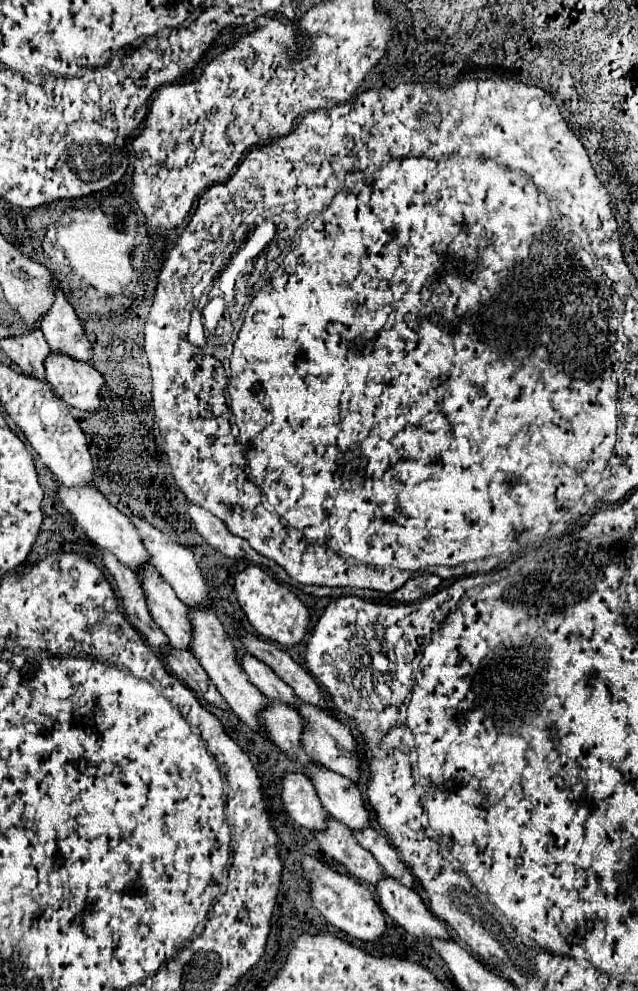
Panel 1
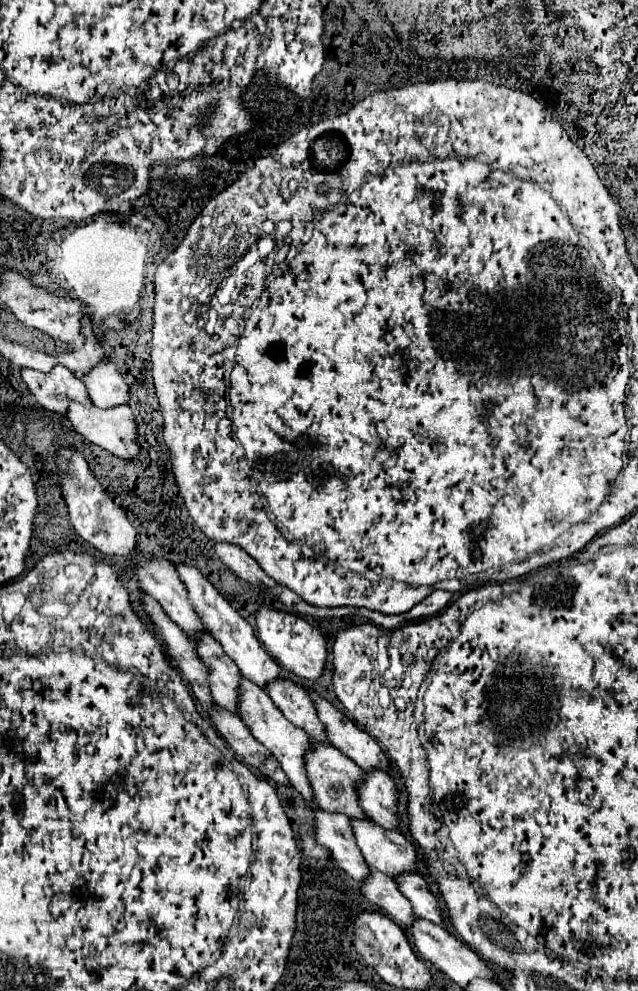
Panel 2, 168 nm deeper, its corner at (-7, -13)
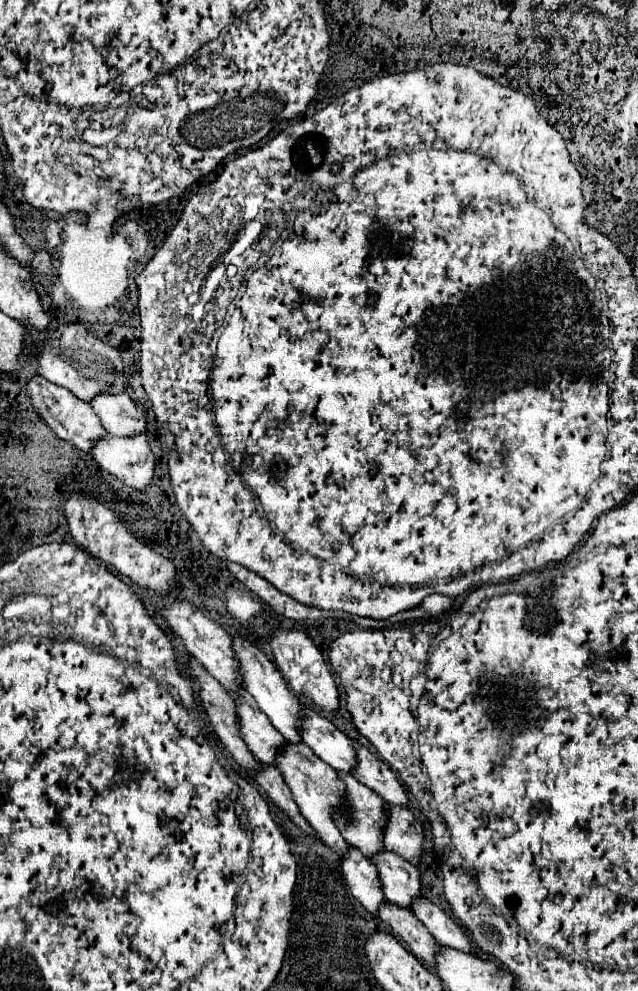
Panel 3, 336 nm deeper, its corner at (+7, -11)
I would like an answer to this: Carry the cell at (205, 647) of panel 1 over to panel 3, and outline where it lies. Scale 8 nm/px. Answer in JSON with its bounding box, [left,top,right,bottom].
[277,742,347,854]

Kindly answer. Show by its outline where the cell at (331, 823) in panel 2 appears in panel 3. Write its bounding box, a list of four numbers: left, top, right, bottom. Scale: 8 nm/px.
[341,846,385,916]

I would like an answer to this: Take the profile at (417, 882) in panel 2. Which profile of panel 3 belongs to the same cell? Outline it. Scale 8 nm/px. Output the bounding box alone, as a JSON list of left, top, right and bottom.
[411,896,471,952]

